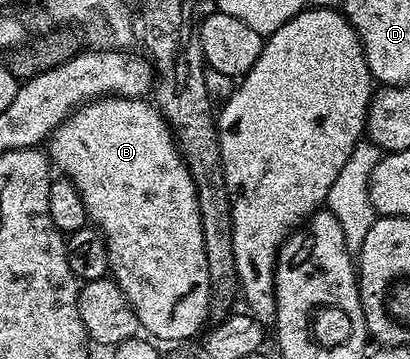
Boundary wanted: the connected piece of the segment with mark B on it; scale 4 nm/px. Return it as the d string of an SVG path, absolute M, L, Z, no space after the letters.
M115 96L85 102L79 110L71 114L65 122L60 123L60 126L52 131L46 142L46 153L51 165L55 169L57 166L60 169L59 173L78 188L78 196L82 196L82 204L86 204L89 223L103 234L104 241L108 244L110 277L126 296L134 316L138 316L141 331L153 339L159 340L158 338L161 338L164 342L184 342L187 338L194 337L196 333L199 335L205 329L204 321L207 320L208 314L210 315L212 310L214 287L206 260L206 248L202 240L202 216L198 208L198 192L188 171L188 165L180 157L180 147L177 146L176 139L172 137L172 130L155 105L144 98L118 98Z

